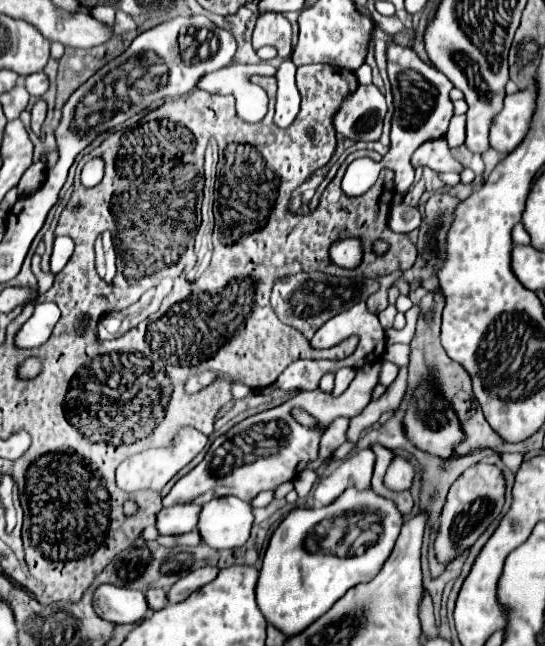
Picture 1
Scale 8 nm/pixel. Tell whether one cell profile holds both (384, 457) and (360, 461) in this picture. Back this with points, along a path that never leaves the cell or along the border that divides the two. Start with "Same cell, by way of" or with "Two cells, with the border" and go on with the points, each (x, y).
Two cells, with the border (370, 447), (370, 451), (374, 452), (375, 457), (374, 472), (371, 480), (371, 488)

